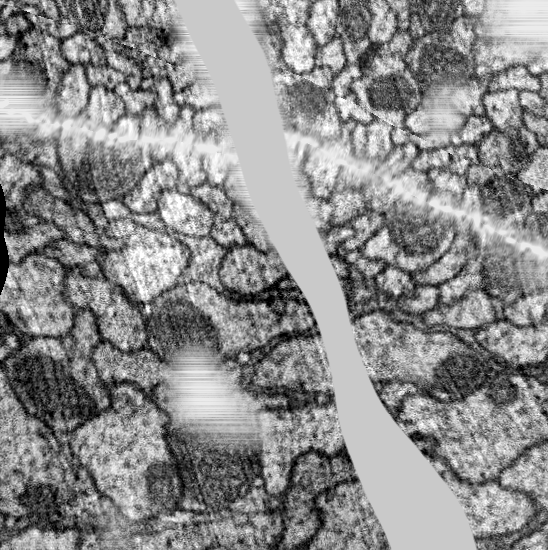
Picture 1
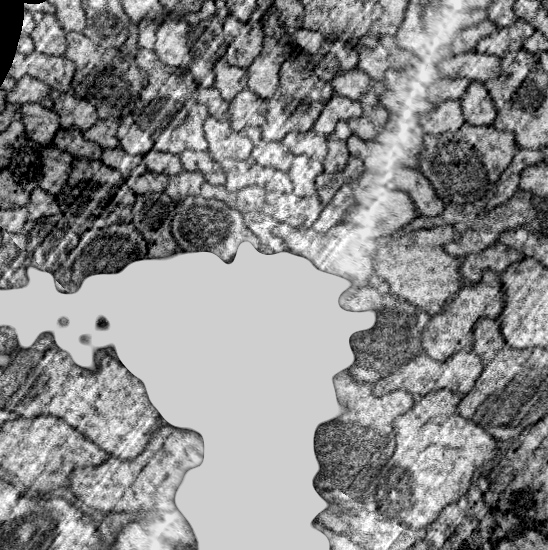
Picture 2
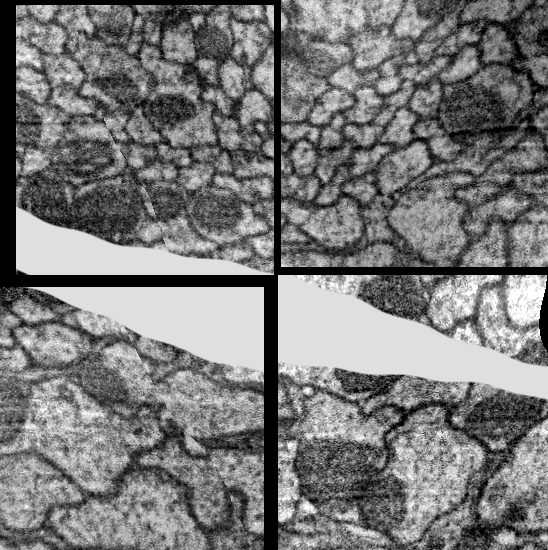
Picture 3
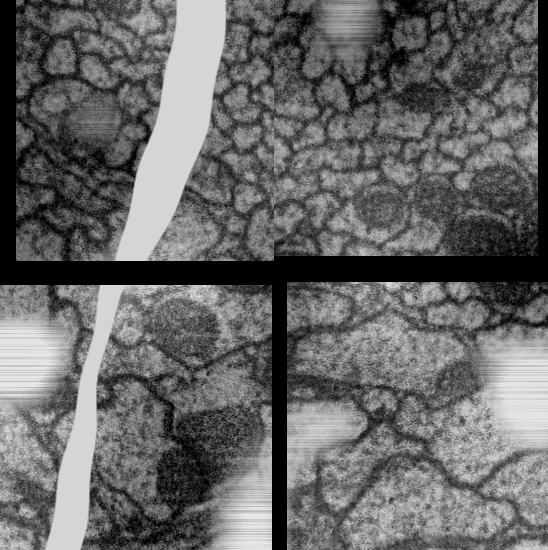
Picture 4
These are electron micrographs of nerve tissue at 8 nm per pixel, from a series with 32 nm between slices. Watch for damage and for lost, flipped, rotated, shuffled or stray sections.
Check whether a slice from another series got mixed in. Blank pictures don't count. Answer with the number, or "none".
none

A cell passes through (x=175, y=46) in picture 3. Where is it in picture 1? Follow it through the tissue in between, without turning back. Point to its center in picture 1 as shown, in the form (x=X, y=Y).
(x=384, y=22)

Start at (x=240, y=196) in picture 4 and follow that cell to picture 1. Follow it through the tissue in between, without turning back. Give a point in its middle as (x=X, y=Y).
(x=226, y=233)

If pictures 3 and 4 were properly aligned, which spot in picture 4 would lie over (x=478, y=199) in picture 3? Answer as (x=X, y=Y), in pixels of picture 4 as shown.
(x=90, y=210)

